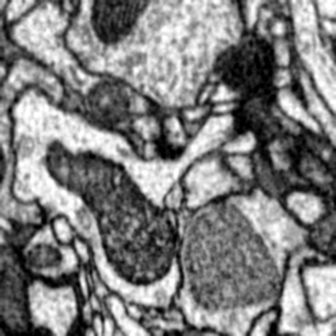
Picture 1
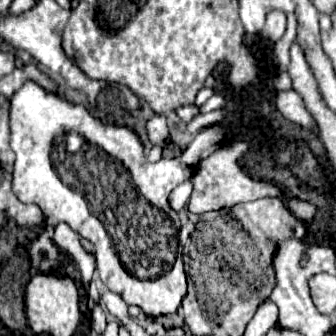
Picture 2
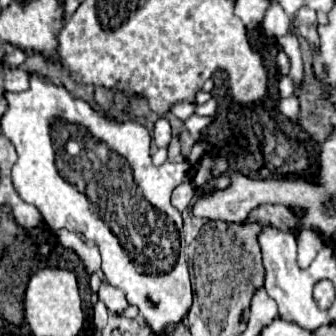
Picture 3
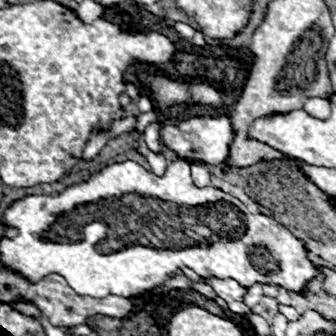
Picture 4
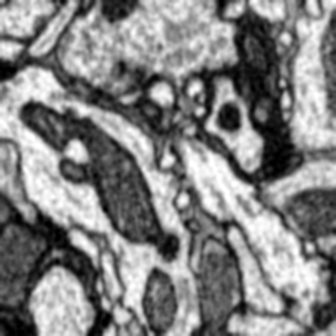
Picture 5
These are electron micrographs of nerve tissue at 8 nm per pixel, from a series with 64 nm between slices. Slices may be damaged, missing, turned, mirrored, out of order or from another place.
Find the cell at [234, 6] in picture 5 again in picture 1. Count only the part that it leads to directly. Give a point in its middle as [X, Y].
[255, 0]

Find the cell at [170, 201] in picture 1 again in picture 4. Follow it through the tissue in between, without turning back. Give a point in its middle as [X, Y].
[201, 175]

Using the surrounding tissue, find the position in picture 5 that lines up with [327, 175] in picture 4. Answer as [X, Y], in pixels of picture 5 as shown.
[262, 297]

